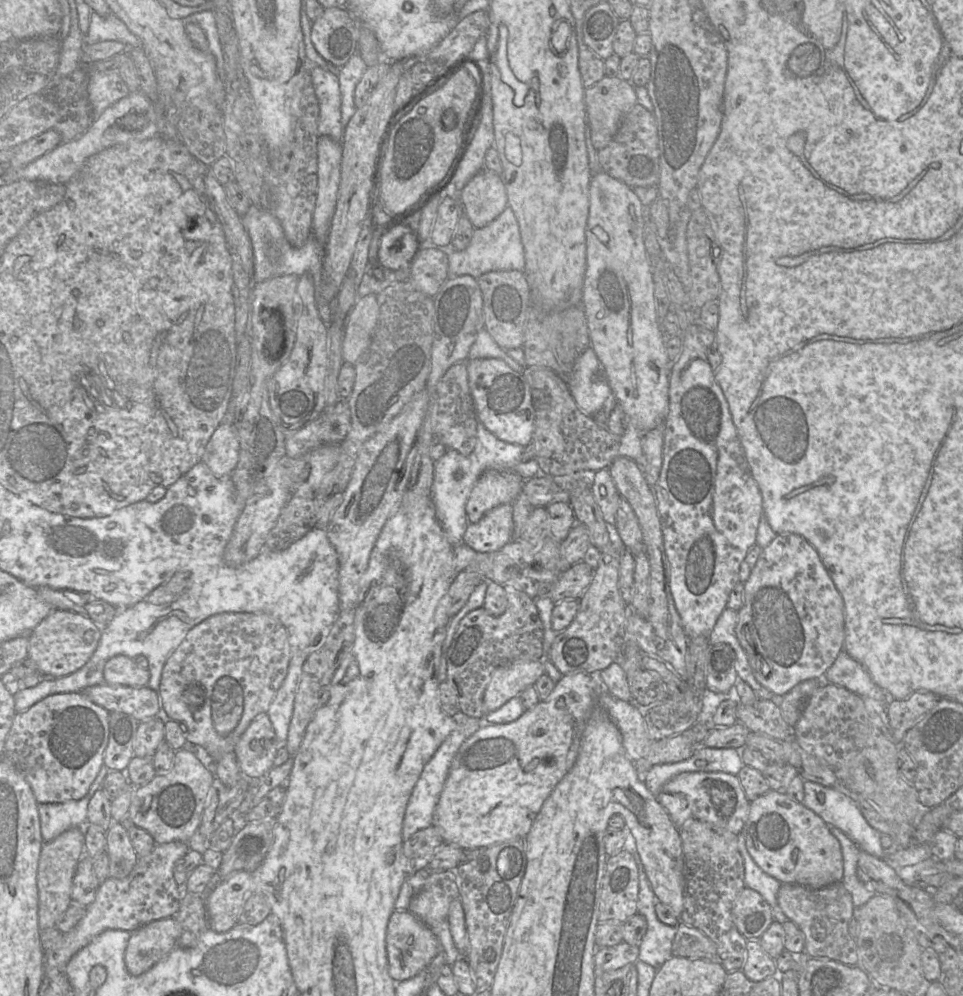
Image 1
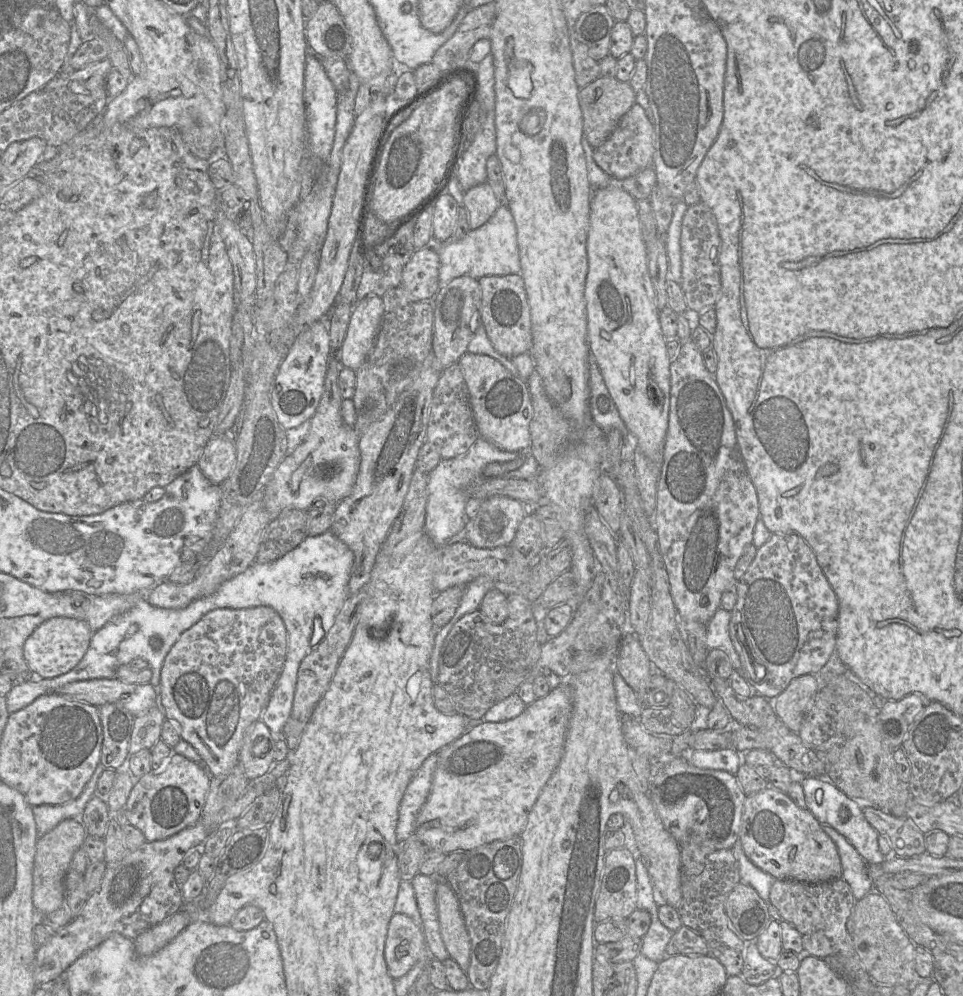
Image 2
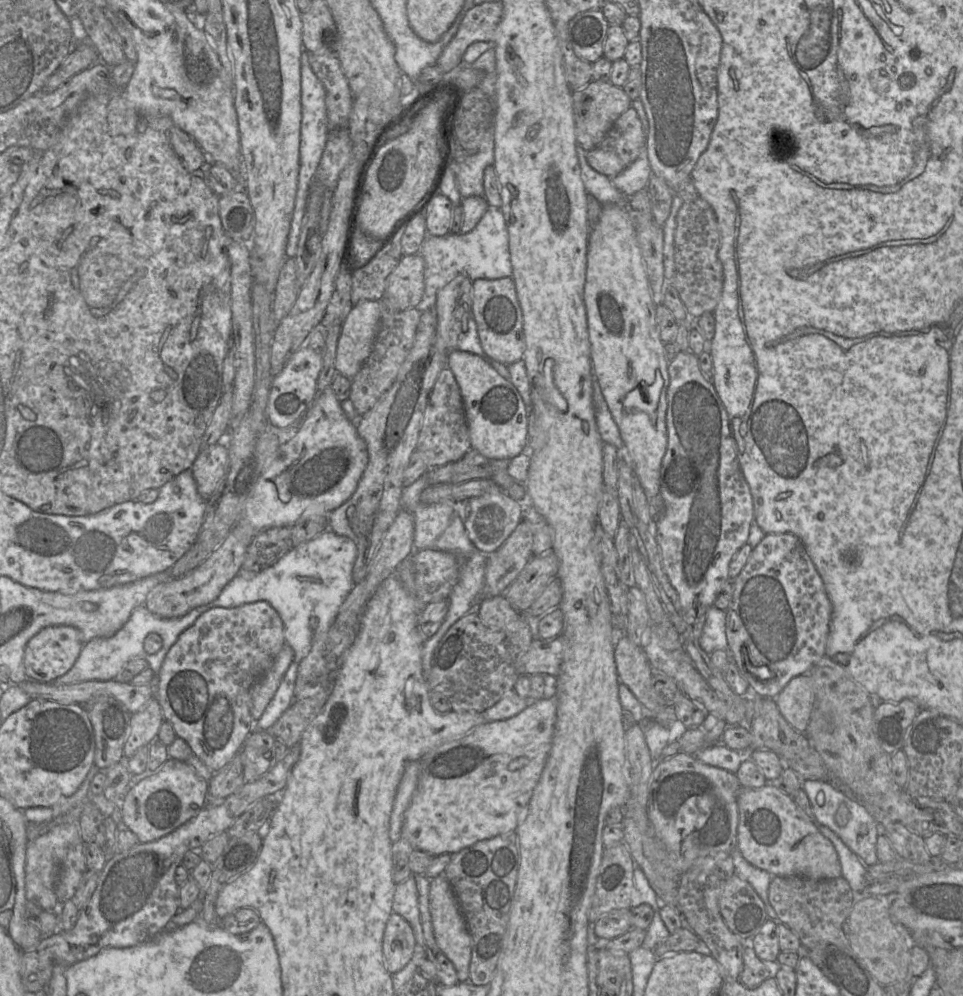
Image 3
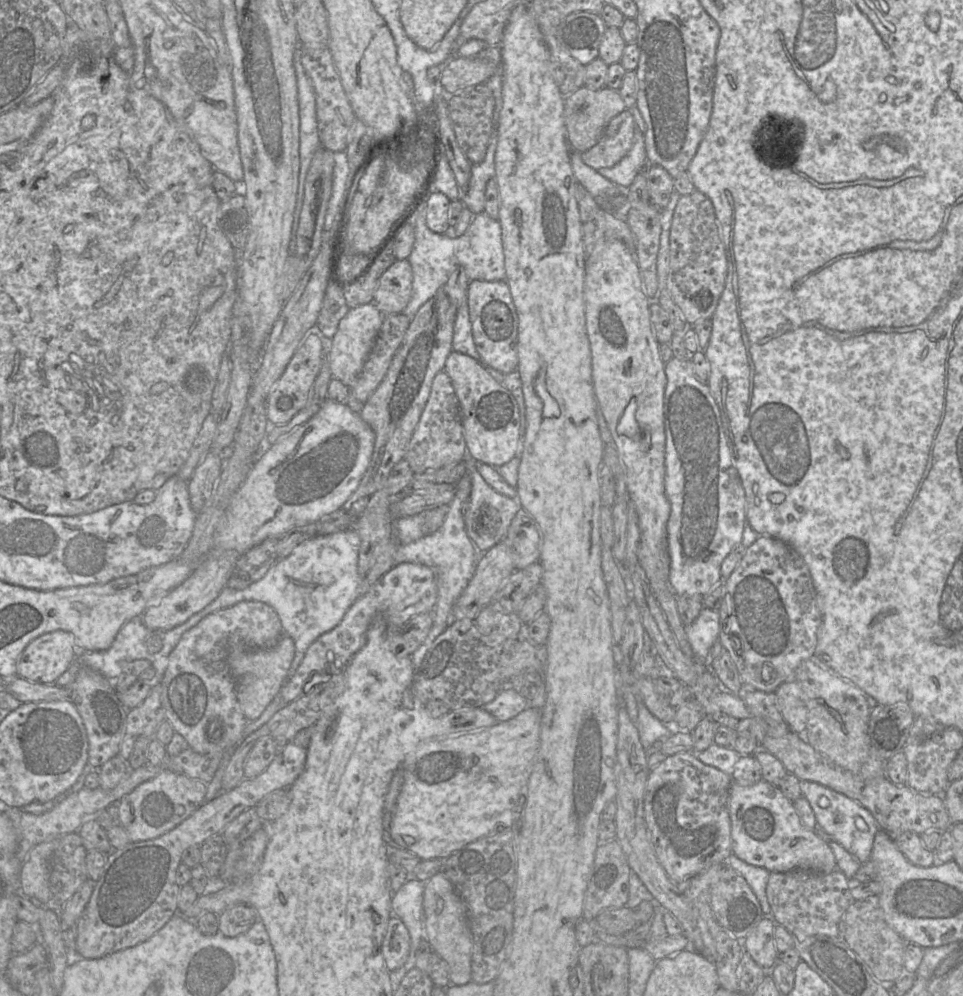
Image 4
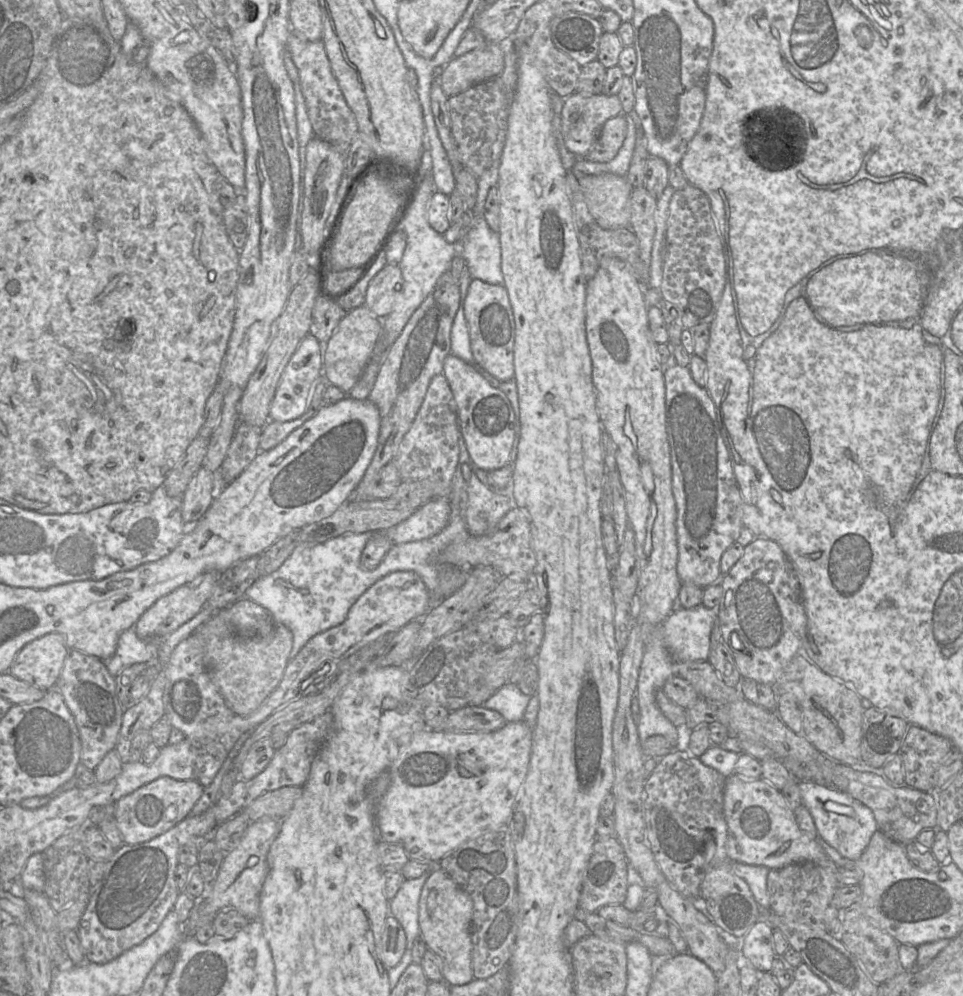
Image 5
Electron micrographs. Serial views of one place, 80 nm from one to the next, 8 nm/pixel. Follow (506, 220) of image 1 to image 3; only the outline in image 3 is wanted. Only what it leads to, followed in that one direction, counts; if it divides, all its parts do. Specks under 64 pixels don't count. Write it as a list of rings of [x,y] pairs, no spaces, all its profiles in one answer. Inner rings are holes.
[[[489,207],[475,228],[466,234],[427,235],[418,253],[425,262],[425,292],[421,302],[414,308],[421,312],[434,309],[438,291],[459,274],[474,281],[511,277],[513,272],[506,223],[500,208],[495,207]]]

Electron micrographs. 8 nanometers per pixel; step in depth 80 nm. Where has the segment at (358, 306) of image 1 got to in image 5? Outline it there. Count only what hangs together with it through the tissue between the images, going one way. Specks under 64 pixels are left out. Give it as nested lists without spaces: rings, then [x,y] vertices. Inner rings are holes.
[[[365,305],[346,313],[327,342],[323,359],[323,377],[328,384],[334,385],[346,394],[357,383],[369,362],[377,341],[382,333],[382,320]]]

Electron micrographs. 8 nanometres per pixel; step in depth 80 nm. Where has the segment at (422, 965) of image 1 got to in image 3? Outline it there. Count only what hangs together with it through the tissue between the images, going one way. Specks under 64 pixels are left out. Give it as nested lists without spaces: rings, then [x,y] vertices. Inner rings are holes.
[[[392,913],[386,923],[382,953],[388,972],[402,970],[411,960],[416,946],[412,927],[401,915]]]

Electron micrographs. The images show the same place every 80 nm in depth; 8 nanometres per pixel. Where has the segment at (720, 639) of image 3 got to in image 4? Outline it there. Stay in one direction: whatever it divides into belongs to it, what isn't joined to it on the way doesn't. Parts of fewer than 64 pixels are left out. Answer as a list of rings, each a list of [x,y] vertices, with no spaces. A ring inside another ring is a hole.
[[[704,606],[698,617],[685,627],[685,632],[695,658],[702,662],[708,662],[710,650],[719,640],[719,611]]]

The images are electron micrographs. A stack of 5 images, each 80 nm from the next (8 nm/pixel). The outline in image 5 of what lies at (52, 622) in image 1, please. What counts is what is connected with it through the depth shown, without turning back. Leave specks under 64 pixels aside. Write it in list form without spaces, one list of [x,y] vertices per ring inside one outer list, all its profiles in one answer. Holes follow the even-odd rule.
[[[49,633],[26,644],[15,656],[8,673],[39,689],[55,687],[69,648],[59,633]]]

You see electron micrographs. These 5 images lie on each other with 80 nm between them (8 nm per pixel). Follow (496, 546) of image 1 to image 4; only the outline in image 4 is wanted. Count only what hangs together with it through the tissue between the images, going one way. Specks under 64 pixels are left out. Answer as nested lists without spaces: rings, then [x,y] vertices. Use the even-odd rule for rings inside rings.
[[[468,453],[463,459],[471,482],[471,493],[468,509],[464,514],[464,524],[468,537],[476,548],[484,553],[504,539],[513,518],[522,507],[517,499],[506,497],[487,484],[475,469],[475,460]]]

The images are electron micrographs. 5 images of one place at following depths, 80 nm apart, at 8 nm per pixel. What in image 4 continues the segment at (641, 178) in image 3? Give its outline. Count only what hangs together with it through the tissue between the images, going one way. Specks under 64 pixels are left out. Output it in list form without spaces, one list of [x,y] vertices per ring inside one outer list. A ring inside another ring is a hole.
[[[635,126],[633,145],[628,153],[613,167],[596,170],[600,175],[622,188],[628,188],[636,175],[647,167],[644,135]]]

